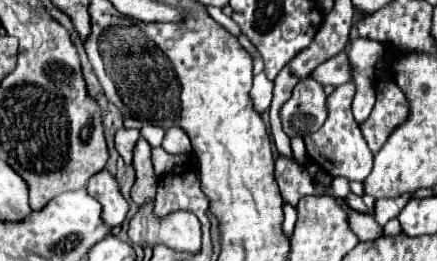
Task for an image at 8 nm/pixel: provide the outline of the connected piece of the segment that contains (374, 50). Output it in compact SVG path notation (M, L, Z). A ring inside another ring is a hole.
M355 37L347 53L353 65L353 83L357 85L357 97L353 99L353 115L355 121L361 125L375 105L375 71L385 54L385 47L377 41Z

